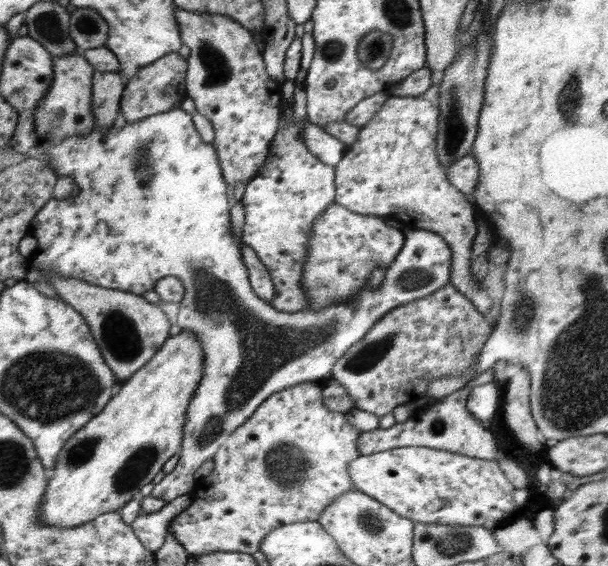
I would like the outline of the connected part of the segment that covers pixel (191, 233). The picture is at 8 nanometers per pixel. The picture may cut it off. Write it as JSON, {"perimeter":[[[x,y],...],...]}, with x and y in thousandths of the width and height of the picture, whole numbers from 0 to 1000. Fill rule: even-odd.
{"perimeter":[[[298,191],[275,196],[273,200],[253,201],[247,208],[237,208],[229,214],[207,214],[207,219],[197,228],[189,228],[184,223],[183,228],[173,230],[155,223],[150,231],[145,231],[140,239],[122,239],[120,242],[107,244],[99,254],[81,254],[77,258],[77,272],[81,276],[81,286],[87,290],[95,304],[95,314],[112,313],[125,323],[128,332],[128,343],[125,346],[112,346],[102,353],[92,353],[86,348],[72,364],[59,376],[59,382],[48,396],[48,412],[56,415],[61,424],[61,436],[49,452],[49,472],[44,475],[44,488],[41,491],[46,502],[59,496],[76,496],[77,491],[86,486],[104,489],[118,489],[130,496],[146,498],[148,502],[166,505],[176,511],[188,511],[217,519],[234,521],[243,512],[252,512],[258,498],[271,488],[288,488],[299,496],[299,502],[306,505],[306,519],[309,523],[319,523],[319,498],[322,504],[322,521],[319,541],[303,541],[303,576],[293,580],[296,585],[313,585],[327,601],[334,618],[334,663],[329,670],[326,686],[321,689],[319,700],[314,703],[313,714],[308,721],[306,746],[301,756],[301,776],[298,781],[298,793],[294,795],[294,811],[289,823],[275,834],[263,848],[255,855],[248,875],[253,880],[265,880],[273,887],[280,887],[314,867],[322,867],[326,853],[319,846],[319,834],[345,809],[352,809],[359,793],[373,779],[373,774],[382,767],[398,747],[405,746],[406,739],[411,739],[413,731],[441,703],[447,694],[456,694],[459,689],[467,689],[475,682],[493,678],[495,675],[523,673],[530,670],[541,670],[549,641],[564,631],[564,625],[576,618],[576,613],[586,608],[589,602],[599,597],[600,590],[638,555],[646,544],[653,541],[668,539],[671,534],[681,530],[691,530],[701,527],[709,519],[714,519],[722,509],[734,505],[742,498],[742,438],[734,431],[734,426],[722,417],[720,412],[697,406],[681,405],[676,408],[664,406],[666,426],[655,447],[655,452],[648,458],[648,463],[635,475],[633,489],[622,509],[609,509],[605,500],[594,509],[590,519],[581,530],[571,530],[571,534],[558,534],[558,537],[548,537],[526,548],[497,548],[490,551],[462,551],[454,548],[446,535],[431,530],[413,507],[410,496],[410,484],[401,466],[400,449],[396,443],[400,428],[396,422],[385,417],[382,412],[378,369],[380,337],[372,327],[368,309],[365,309],[365,297],[359,286],[357,269],[352,256],[339,253],[331,246],[327,233],[321,228],[316,205],[308,201]]]}

